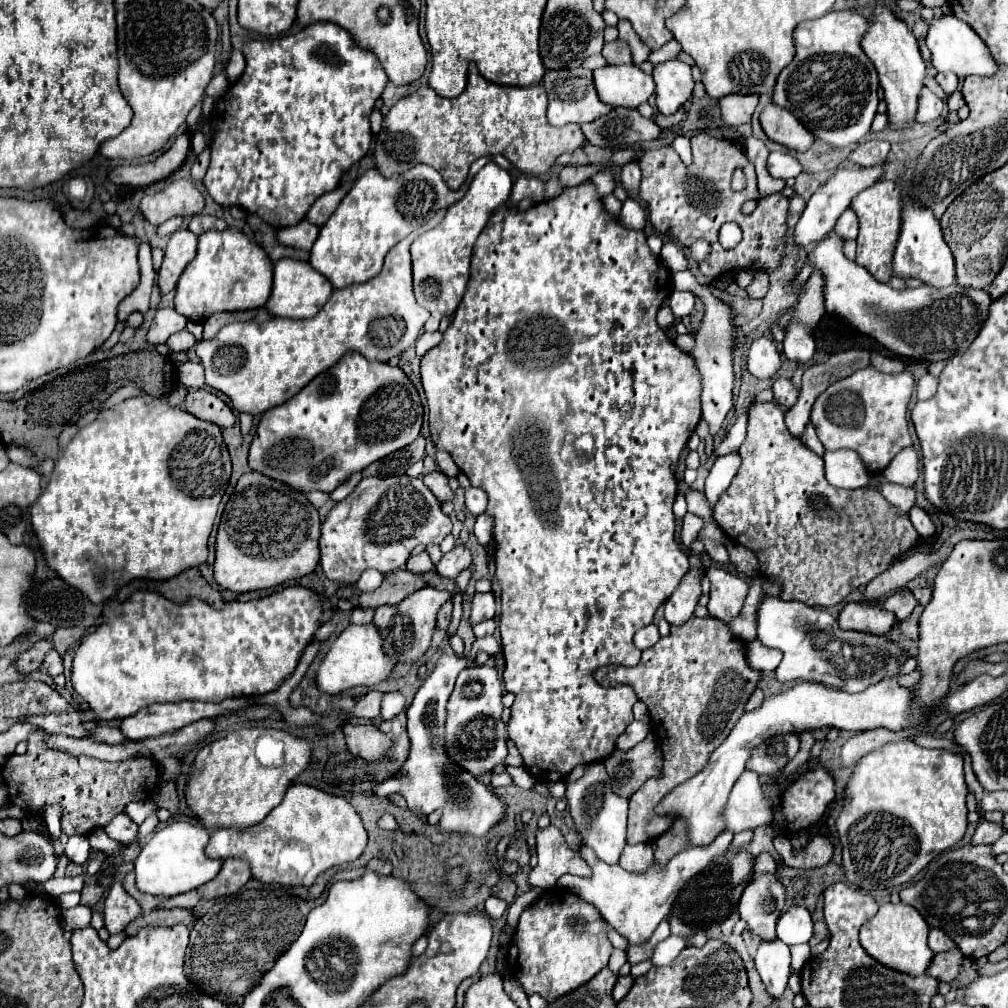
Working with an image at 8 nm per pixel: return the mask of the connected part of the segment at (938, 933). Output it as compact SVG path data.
M932 928L930 930L930 938L928 938L928 946L938 954L938 952L946 952L946 950L954 948L956 944L952 942L952 938L948 934L944 934L944 930Z

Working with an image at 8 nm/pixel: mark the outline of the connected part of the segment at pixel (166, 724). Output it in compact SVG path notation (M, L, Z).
M228 698L220 704L212 704L212 702L176 702L176 704L152 704L148 708L142 708L138 714L124 718L120 724L120 730L124 732L124 736L128 740L144 740L144 738L156 738L156 736L164 736L164 734L172 734L182 730L184 726L202 720L204 716L220 716L228 710L238 710L248 702L248 698Z

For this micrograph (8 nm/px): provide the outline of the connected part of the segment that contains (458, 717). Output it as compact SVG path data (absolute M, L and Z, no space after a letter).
M472 666L464 668L458 674L456 688L448 702L448 718L446 718L448 756L464 770L476 774L476 778L484 772L490 772L496 764L504 764L508 754L506 724L502 722L502 710L504 710L502 696L504 696L504 682L500 680L496 668Z

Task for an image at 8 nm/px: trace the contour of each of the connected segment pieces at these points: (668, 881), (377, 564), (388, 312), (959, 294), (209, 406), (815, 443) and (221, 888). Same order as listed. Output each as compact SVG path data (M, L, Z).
M722 832L712 844L708 846L690 846L682 852L678 852L676 856L672 856L664 866L660 866L658 862L652 862L652 866L646 872L628 872L624 870L620 864L606 864L602 862L592 848L582 846L580 854L582 858L588 862L592 874L588 878L582 876L562 876L558 880L560 886L572 890L574 894L578 894L580 898L584 898L588 904L596 906L598 912L602 914L602 918L624 938L628 938L630 946L634 944L642 944L646 942L652 932L656 930L656 926L668 916L670 906L676 898L676 894L680 892L680 888L696 874L700 874L704 868L708 868L712 864L714 858L722 856L724 850L728 848L732 840L732 832Z
M406 474L386 476L386 478L376 478L376 476L362 478L358 486L352 490L352 494L342 502L338 502L322 522L320 566L328 580L354 584L360 578L360 574L368 568L376 568L382 574L398 570L402 564L406 564L414 546L440 544L444 536L450 534L450 530L452 530L450 518L440 510L440 502L422 482L422 478L410 478Z
M412 236L398 242L386 256L384 268L378 276L364 284L352 284L342 290L334 290L330 300L322 306L322 310L304 320L288 320L288 318L272 318L268 322L234 322L224 326L212 340L202 340L196 346L196 354L202 360L206 370L206 384L224 392L232 406L238 412L262 414L302 390L314 376L334 366L346 352L356 350L368 360L388 362L394 356L400 356L410 346L416 344L424 322L428 320L428 310L422 308L412 290L412 264L410 264L410 248Z
M836 232L820 240L818 246L806 254L806 262L824 278L826 312L846 318L856 330L872 336L898 356L928 362L948 360L954 352L968 350L988 318L992 298L986 290L962 288L958 284L948 288L924 284L898 292L890 284L878 282L866 268L848 260L842 252L842 238Z
M208 390L188 392L184 404L186 404L184 408L192 412L196 418L208 420L220 428L230 428L236 422L236 416L232 414L232 410L216 394Z
M808 424L806 426L806 430L804 430L804 434L802 434L802 438L800 438L812 452L816 452L818 456L822 456L824 454L824 446L822 446L822 442L818 440L818 436L816 436L816 430L814 430L814 426L812 424Z
M230 858L222 864L218 876L210 882L206 882L204 886L200 886L196 892L200 896L200 900L214 900L216 896L228 896L228 894L236 894L248 880L250 880L250 868L244 860L238 858Z

